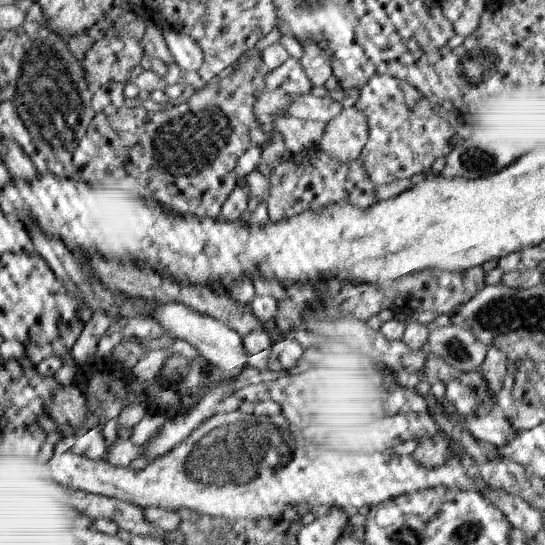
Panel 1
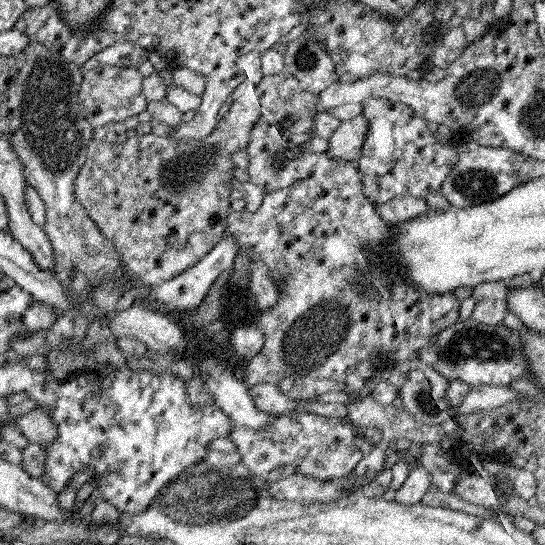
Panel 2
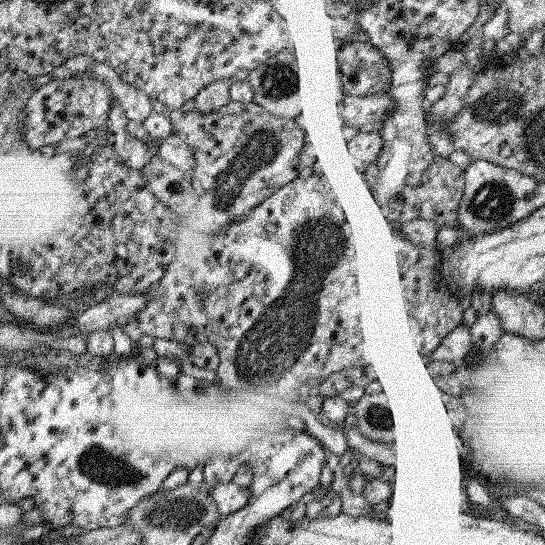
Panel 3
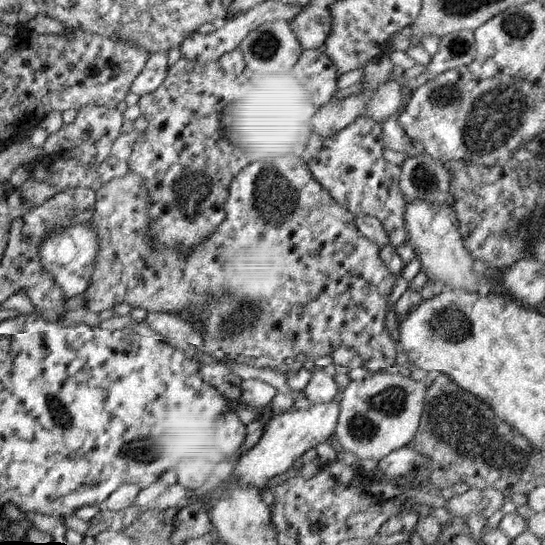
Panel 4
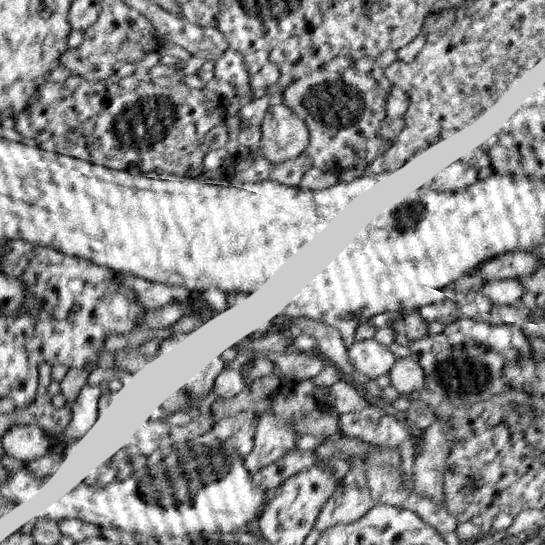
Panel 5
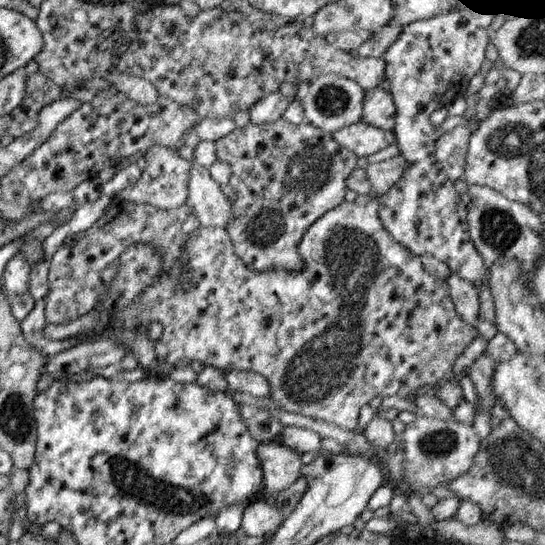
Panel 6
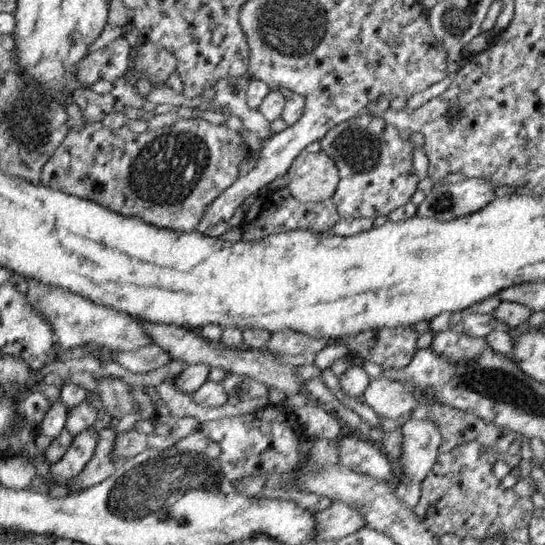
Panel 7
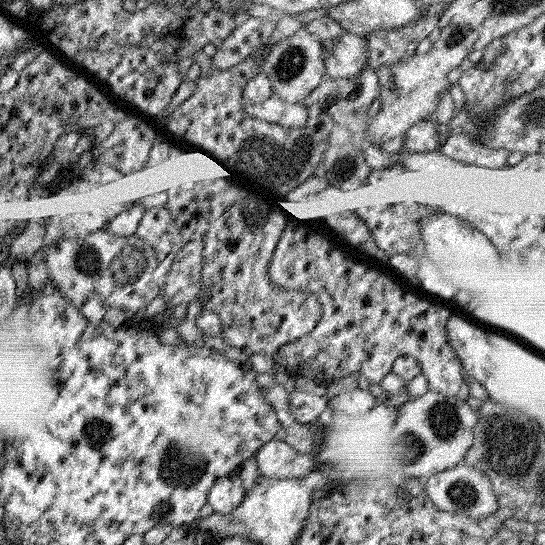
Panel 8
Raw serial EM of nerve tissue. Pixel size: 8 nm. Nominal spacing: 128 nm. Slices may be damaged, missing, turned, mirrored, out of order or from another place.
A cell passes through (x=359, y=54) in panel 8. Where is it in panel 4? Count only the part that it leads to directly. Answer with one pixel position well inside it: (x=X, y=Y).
(x=311, y=26)

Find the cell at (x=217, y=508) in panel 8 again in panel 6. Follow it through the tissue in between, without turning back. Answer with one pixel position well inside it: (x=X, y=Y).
(x=258, y=519)

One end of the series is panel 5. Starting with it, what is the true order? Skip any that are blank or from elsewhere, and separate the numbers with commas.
5, 7, 1, 2, 3, 6, 4, 8

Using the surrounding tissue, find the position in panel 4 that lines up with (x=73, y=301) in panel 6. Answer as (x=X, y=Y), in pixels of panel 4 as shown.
(x=2, y=248)

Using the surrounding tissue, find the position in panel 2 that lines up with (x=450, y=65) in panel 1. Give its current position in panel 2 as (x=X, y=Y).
(x=446, y=89)

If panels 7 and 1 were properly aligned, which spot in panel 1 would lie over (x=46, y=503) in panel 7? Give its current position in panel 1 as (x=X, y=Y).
(x=118, y=473)

